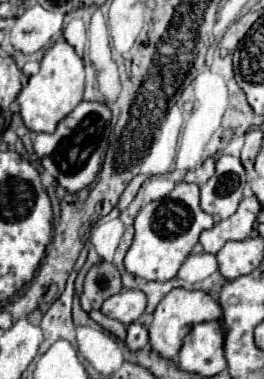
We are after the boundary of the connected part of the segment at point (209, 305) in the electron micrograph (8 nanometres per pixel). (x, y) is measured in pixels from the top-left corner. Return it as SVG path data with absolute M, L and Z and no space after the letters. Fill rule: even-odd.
M173 289L155 309L153 321L147 327L149 331L149 345L155 353L159 353L163 359L175 359L181 347L183 337L191 331L193 325L203 321L217 321L221 317L221 307L217 301L213 301L203 291L187 291L187 289Z

